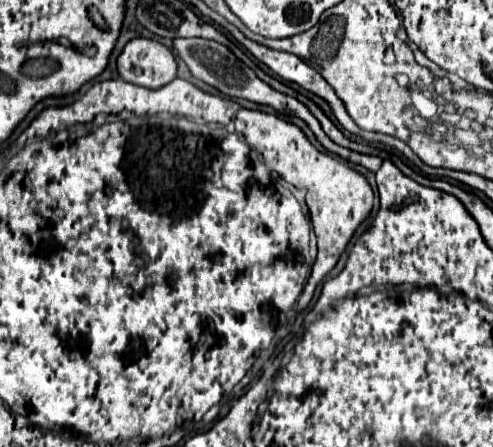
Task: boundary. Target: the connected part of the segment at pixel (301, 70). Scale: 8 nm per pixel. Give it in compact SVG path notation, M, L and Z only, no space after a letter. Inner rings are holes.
M231 24L231 28L229 28L229 32L233 34L233 38L237 40L237 42L241 42L259 62L263 62L263 64L267 64L281 80L285 80L285 82L295 82L295 84L299 84L299 86L303 86L305 90L309 90L309 92L313 92L313 94L317 94L317 96L321 96L321 98L327 98L327 102L331 104L331 108L333 108L333 114L335 114L335 118L341 122L341 126L345 128L345 130L349 130L351 134L357 134L357 136L361 136L361 138L365 138L365 140L369 140L369 142L381 142L381 144L387 144L387 146L393 146L393 148L397 148L399 152L403 152L411 162L419 162L419 156L415 156L411 150L409 150L409 146L407 144L403 144L401 140L397 140L397 138L391 138L391 136L385 136L385 134L377 134L377 132L365 132L365 130L361 130L353 120L351 120L351 116L347 114L347 110L345 110L345 104L339 100L339 96L335 94L335 90L327 84L327 80L321 76L321 74L317 74L317 70L313 70L309 64L305 64L299 56L295 56L295 54L289 54L289 52L279 52L279 50L271 50L271 48L267 48L267 46L261 46L261 44L257 44L257 42L253 42L253 40L249 40L249 38L245 38L233 24Z

